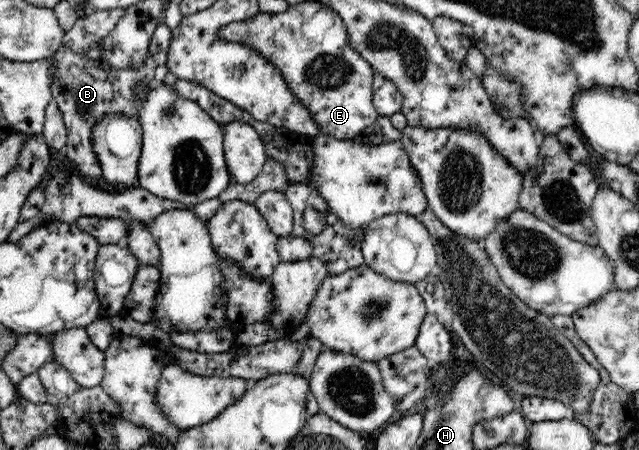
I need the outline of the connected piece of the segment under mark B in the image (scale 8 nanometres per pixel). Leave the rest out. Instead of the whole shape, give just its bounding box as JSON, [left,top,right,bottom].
[48,23,171,178]

